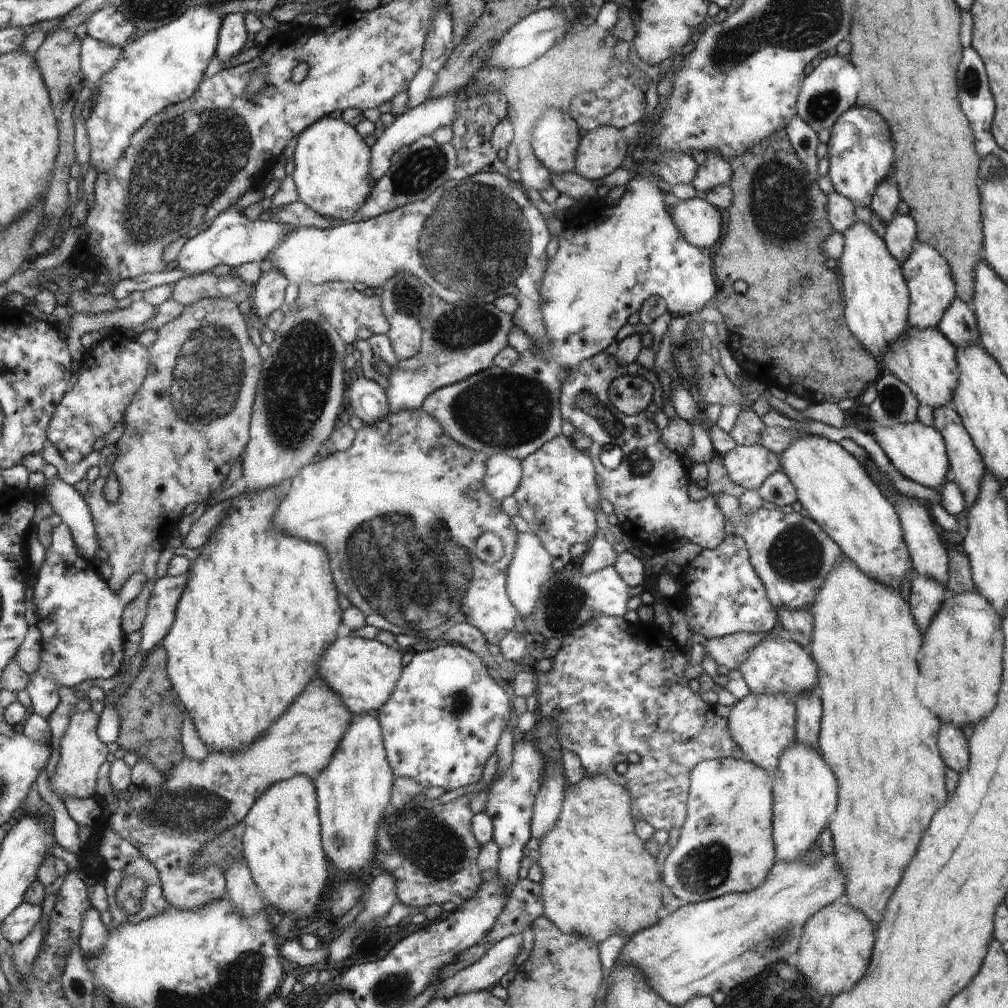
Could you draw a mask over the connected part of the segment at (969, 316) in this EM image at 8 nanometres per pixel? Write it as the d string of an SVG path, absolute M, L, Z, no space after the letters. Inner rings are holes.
M960 298L953 300L952 306L945 312L938 330L955 346L972 346L978 342L978 326L973 309Z

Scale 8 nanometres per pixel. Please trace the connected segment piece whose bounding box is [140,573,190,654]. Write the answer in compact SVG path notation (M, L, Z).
M190 573L184 576L162 577L157 582L153 598L149 604L149 615L145 627L141 630L141 648L143 654L147 654L154 648L162 645L177 619L178 606L188 588Z

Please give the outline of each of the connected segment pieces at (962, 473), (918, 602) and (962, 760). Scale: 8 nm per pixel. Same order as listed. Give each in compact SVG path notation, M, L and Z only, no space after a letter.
M948 405L937 408L934 411L934 428L941 432L945 437L947 449L949 450L949 460L951 461L950 477L961 489L966 501L965 516L958 516L958 524L960 524L960 532L964 535L968 530L966 524L969 523L968 510L974 508L974 504L978 502L978 496L982 492L982 483L985 482L987 469L985 468L984 458L981 456L980 450L977 448L973 438L965 428L961 415L952 406Z
M914 574L908 600L910 600L910 608L916 617L918 626L922 630L928 630L932 618L940 610L947 594L945 586L942 586L940 582Z
M942 724L942 736L938 736L938 744L942 744L942 756L946 756L946 766L960 772L968 764L968 742L960 728L952 724Z

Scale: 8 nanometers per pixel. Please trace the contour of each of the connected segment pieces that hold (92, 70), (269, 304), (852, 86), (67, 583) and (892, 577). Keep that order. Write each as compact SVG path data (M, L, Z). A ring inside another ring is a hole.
M88 34L83 40L82 62L86 80L98 87L102 78L111 68L120 62L124 54L122 46L112 46L104 41L96 40Z
M266 258L260 262L259 266L261 275L259 280L252 285L252 294L256 314L262 322L266 323L266 318L284 304L284 292L290 282L286 276L282 276L280 268L272 264L272 260Z
M828 54L815 69L806 75L800 98L797 99L797 116L800 116L814 132L830 130L836 120L856 105L862 93L862 77L848 57Z
M66 522L60 523L54 529L52 548L46 552L46 561L38 570L38 580L35 585L34 601L37 616L36 627L40 632L40 663L34 674L29 674L30 683L27 691L30 694L34 711L44 718L50 718L56 713L56 708L62 706L60 690L76 688L84 682L102 678L116 678L124 669L124 644L127 632L123 620L126 608L136 600L147 583L145 574L134 574L126 586L116 592L110 584L110 579L99 571L100 560L88 560L78 552L78 543L74 532Z
M813 434L792 442L779 458L781 470L796 488L797 500L808 516L841 547L842 554L874 580L899 588L906 574L915 570L904 542L900 518L859 460L840 443Z

